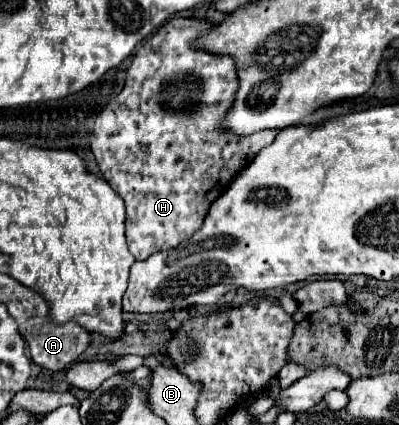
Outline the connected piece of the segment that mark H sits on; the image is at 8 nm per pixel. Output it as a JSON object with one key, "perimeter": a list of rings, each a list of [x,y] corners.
{"perimeter":[[[175,17],[151,35],[133,57],[123,91],[97,115],[91,133],[91,151],[97,165],[101,167],[103,163],[105,181],[125,201],[127,245],[138,261],[187,241],[205,223],[209,207],[231,185],[235,175],[239,175],[263,147],[271,145],[279,133],[277,129],[265,129],[249,137],[239,137],[223,127],[239,89],[239,77],[231,55],[209,53],[195,47],[195,41],[211,27],[213,23],[209,19]]]}

